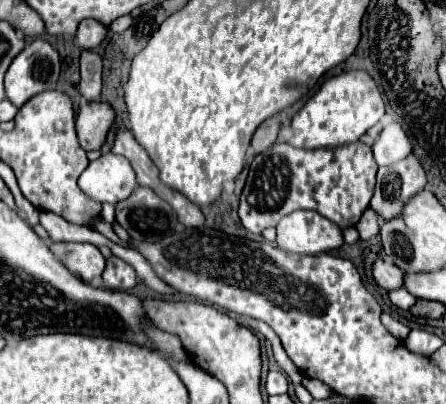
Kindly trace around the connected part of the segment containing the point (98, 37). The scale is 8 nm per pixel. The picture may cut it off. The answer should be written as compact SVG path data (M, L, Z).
M82 20L76 32L76 44L80 48L96 48L106 36L106 26L96 20Z

